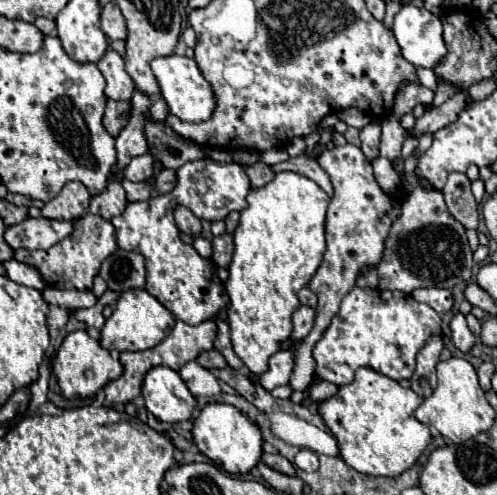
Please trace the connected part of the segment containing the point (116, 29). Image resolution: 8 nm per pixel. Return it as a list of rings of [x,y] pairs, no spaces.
[[[109,2],[103,6],[101,12],[101,30],[105,32],[107,38],[111,40],[125,40],[127,38],[127,28],[125,28],[125,18],[115,2]]]

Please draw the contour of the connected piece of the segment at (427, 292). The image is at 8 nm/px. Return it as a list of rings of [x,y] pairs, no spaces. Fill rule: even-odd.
[[[417,288],[417,290],[411,292],[411,296],[417,302],[429,304],[439,314],[447,314],[453,308],[453,294],[451,294],[451,290],[443,290],[443,288]]]

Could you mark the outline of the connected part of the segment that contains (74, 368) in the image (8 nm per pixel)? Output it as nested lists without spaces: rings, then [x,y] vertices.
[[[75,330],[67,334],[61,348],[57,350],[53,360],[53,372],[57,376],[57,384],[61,388],[63,398],[89,398],[97,394],[107,382],[119,378],[123,374],[123,366],[85,330]]]

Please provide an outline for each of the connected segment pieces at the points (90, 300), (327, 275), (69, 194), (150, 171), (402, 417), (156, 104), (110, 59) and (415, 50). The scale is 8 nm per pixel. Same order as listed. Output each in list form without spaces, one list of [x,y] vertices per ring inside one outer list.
[[[47,286],[43,290],[43,298],[47,304],[55,304],[61,308],[71,308],[71,310],[79,310],[79,308],[91,308],[97,304],[97,298],[93,296],[93,292],[79,292],[79,290],[59,290],[59,288],[51,288]]]
[[[345,144],[345,146],[335,146],[319,156],[321,168],[329,174],[331,184],[333,184],[333,198],[327,210],[327,252],[323,256],[323,262],[315,276],[309,282],[309,288],[317,294],[319,304],[315,308],[315,324],[309,336],[297,346],[295,352],[295,366],[289,378],[289,386],[293,390],[305,390],[311,384],[311,378],[315,374],[315,360],[313,360],[313,348],[321,340],[323,332],[329,328],[331,318],[337,314],[339,304],[343,296],[355,286],[359,274],[365,268],[373,268],[381,262],[383,256],[383,246],[385,238],[389,234],[391,224],[397,220],[401,214],[401,204],[407,198],[407,192],[397,188],[397,194],[387,194],[379,188],[375,176],[373,176],[373,166],[365,158],[359,146]]]
[[[67,182],[59,192],[59,196],[55,196],[43,206],[41,214],[53,220],[73,220],[87,212],[89,200],[91,200],[91,194],[83,184]]]
[[[145,154],[145,156],[137,156],[137,160],[131,160],[129,168],[125,168],[125,178],[131,182],[151,182],[155,178],[153,158]]]
[[[359,368],[355,374],[355,380],[351,384],[341,386],[335,396],[331,396],[325,402],[319,402],[319,412],[325,420],[325,424],[329,426],[329,430],[333,432],[333,436],[337,438],[337,444],[341,448],[341,458],[351,468],[355,468],[361,474],[369,474],[369,476],[395,478],[401,472],[405,472],[407,468],[411,468],[417,462],[417,458],[421,456],[421,452],[433,440],[429,426],[421,424],[413,414],[421,402],[423,402],[423,398],[417,396],[411,388],[403,388],[399,382],[395,382],[371,368]]]
[[[157,98],[157,100],[153,100],[149,110],[151,110],[151,116],[153,116],[157,122],[165,120],[165,118],[167,118],[167,114],[169,114],[169,106],[167,106],[167,102],[165,102],[163,98]]]
[[[107,50],[105,56],[97,62],[99,70],[103,72],[107,86],[105,86],[105,96],[113,100],[129,100],[135,92],[135,84],[131,76],[125,72],[123,58],[115,50]]]
[[[405,4],[399,14],[395,16],[393,22],[393,32],[395,38],[403,50],[403,58],[407,62],[411,62],[413,66],[421,66],[421,68],[437,68],[437,64],[447,56],[447,46],[443,40],[443,24],[441,18],[431,14],[425,8],[417,8],[413,4]]]

